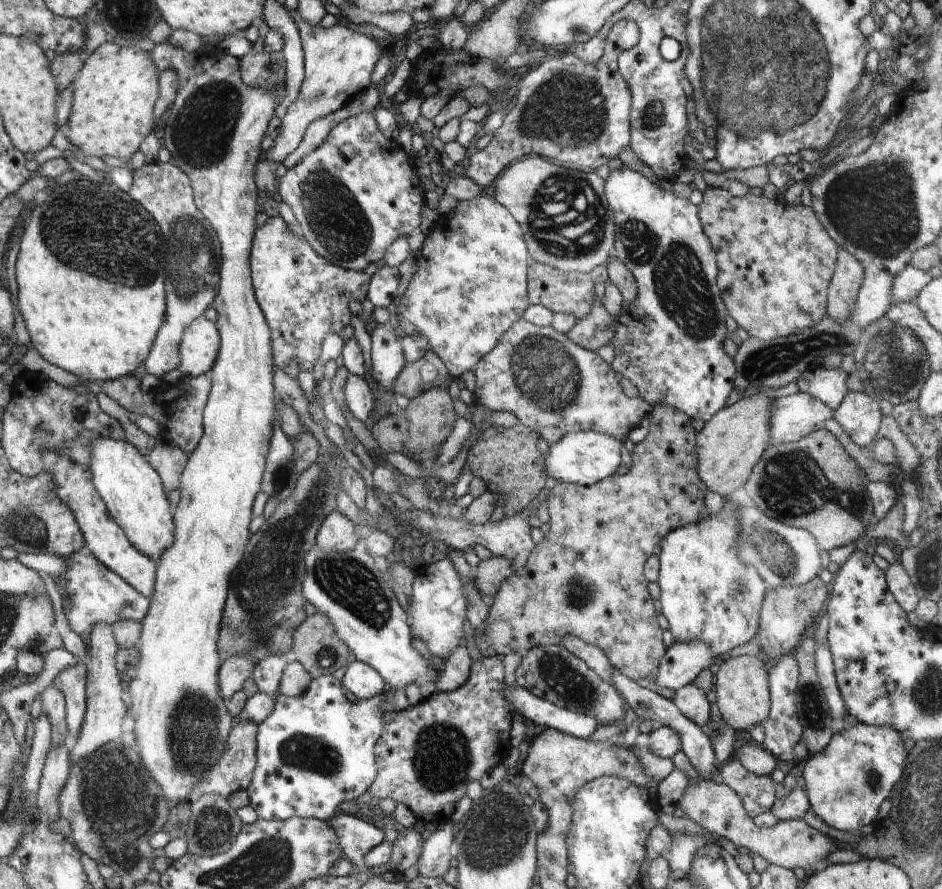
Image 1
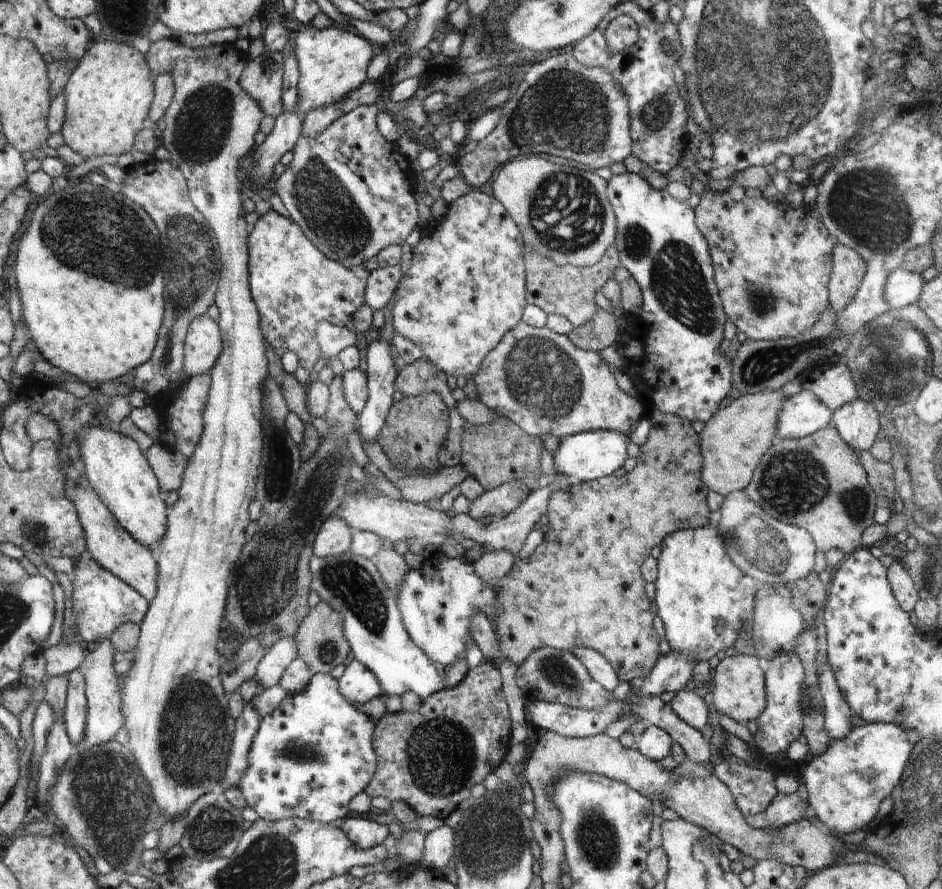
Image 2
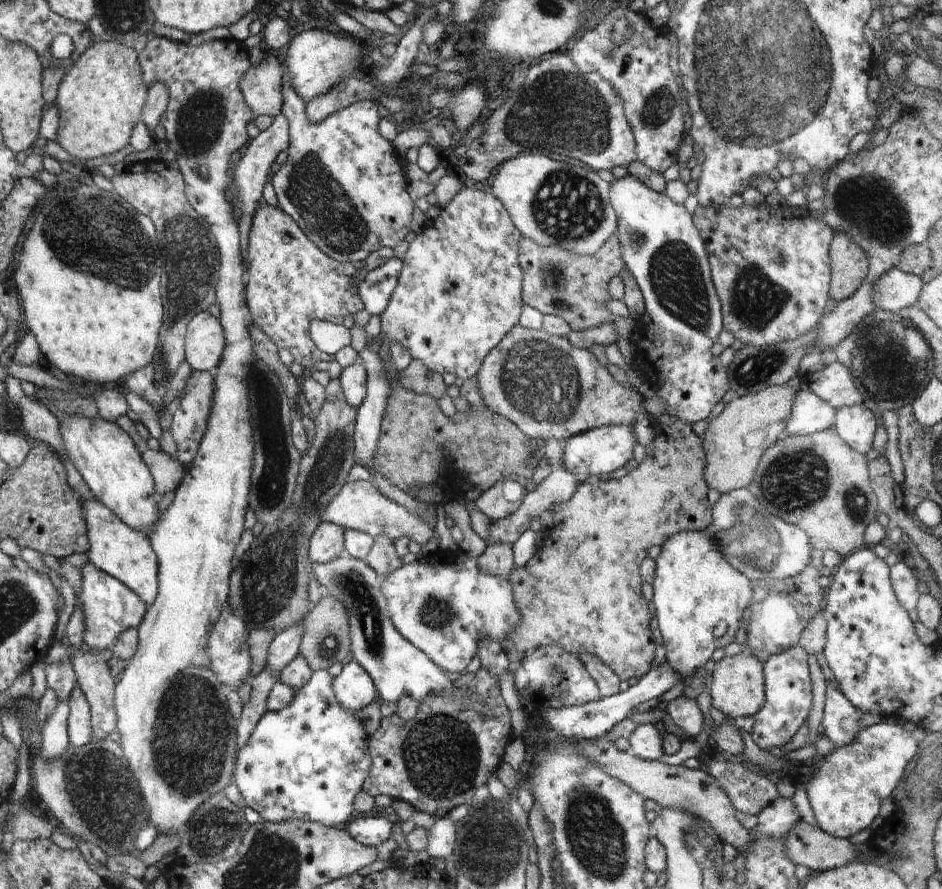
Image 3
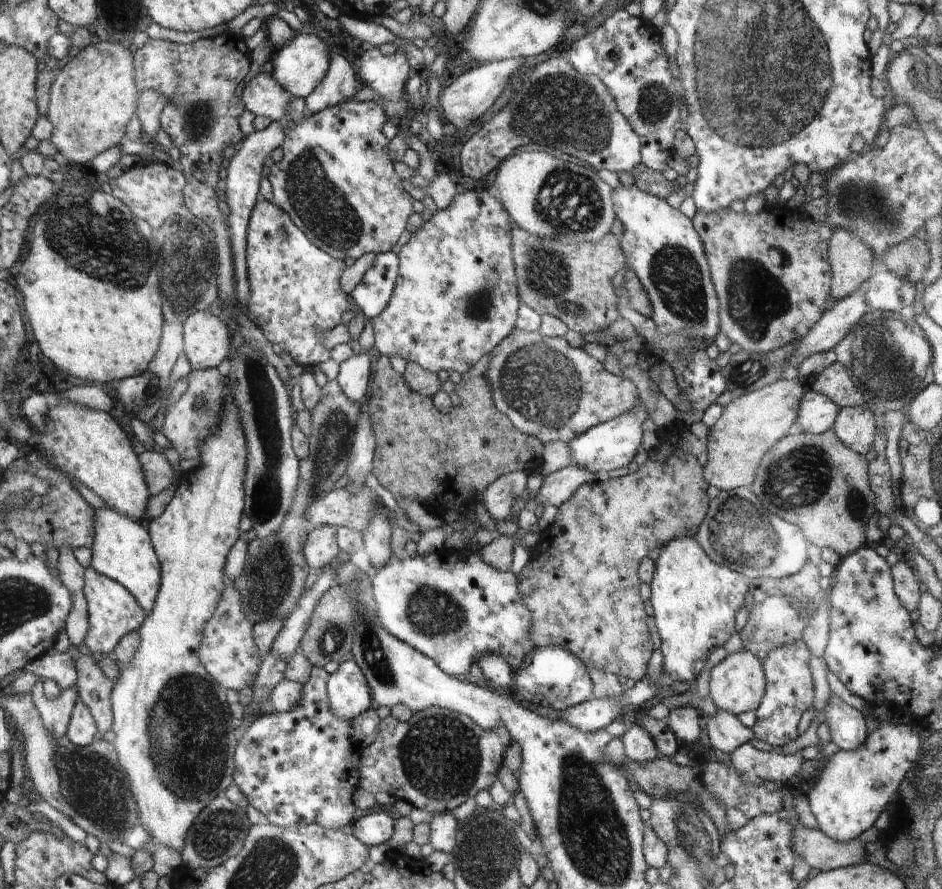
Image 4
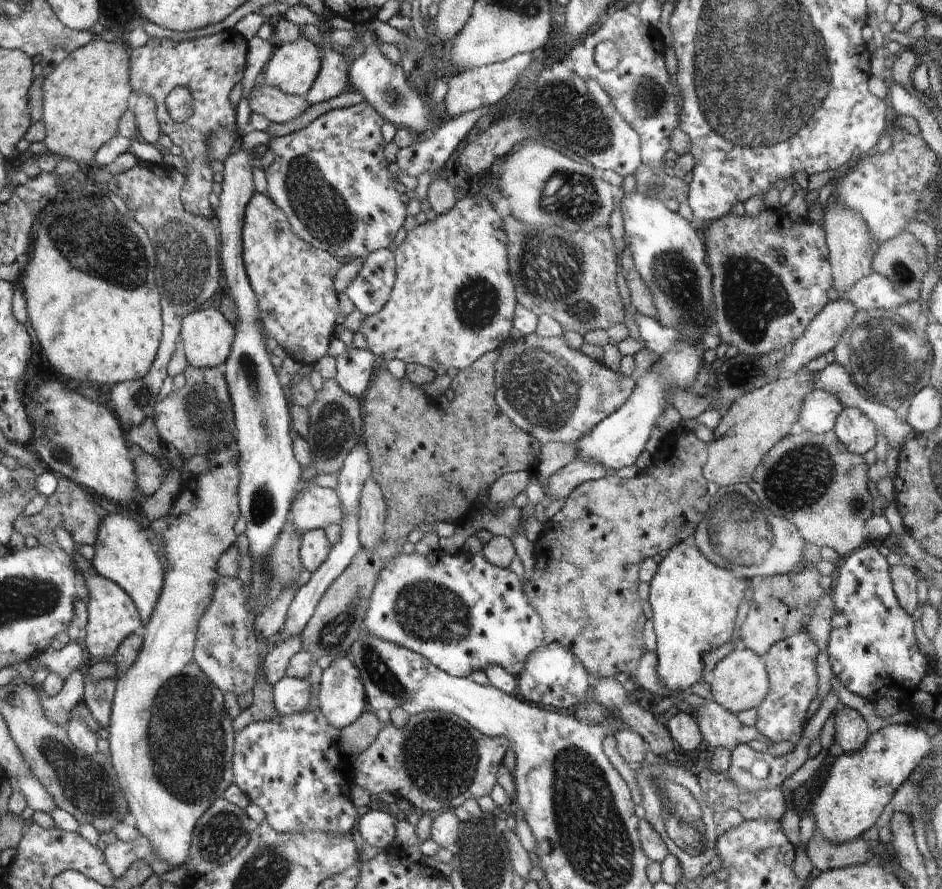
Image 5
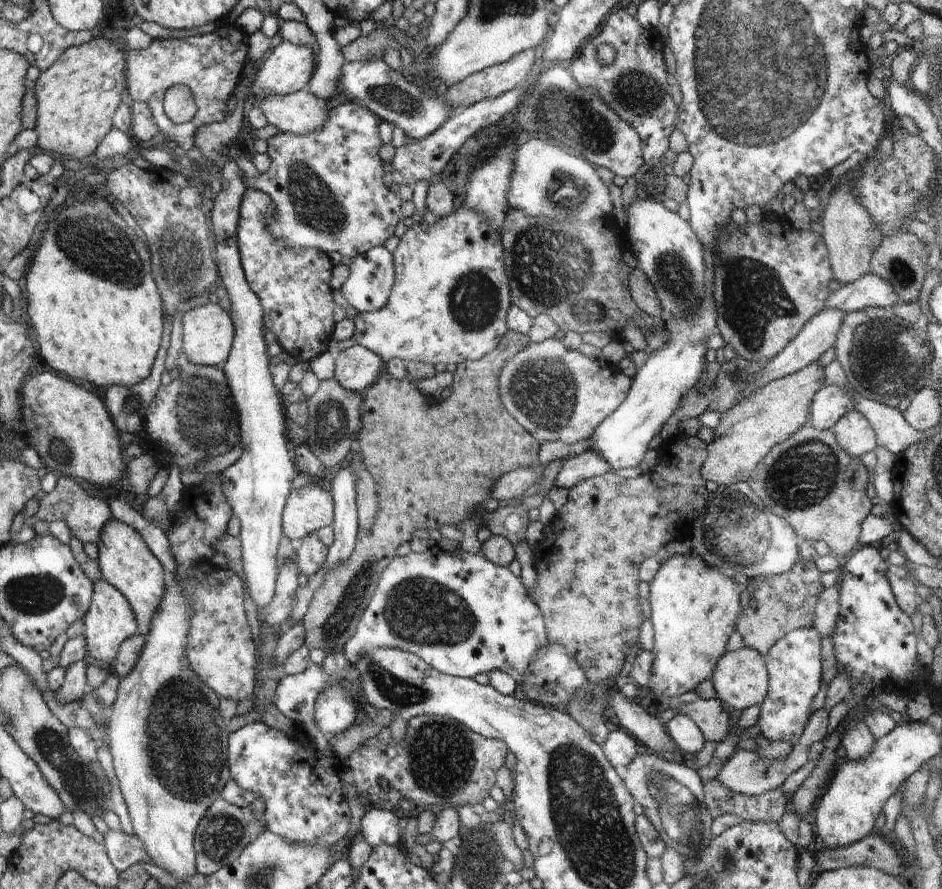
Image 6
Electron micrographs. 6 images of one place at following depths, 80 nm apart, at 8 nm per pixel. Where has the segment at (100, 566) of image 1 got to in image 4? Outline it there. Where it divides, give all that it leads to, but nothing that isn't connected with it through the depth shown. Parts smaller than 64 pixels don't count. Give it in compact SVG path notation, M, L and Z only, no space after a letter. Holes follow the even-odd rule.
M91 566L85 568L84 578L83 593L87 602L89 620L84 644L95 657L113 655L122 638L141 628L147 612L127 587L103 574L98 574Z

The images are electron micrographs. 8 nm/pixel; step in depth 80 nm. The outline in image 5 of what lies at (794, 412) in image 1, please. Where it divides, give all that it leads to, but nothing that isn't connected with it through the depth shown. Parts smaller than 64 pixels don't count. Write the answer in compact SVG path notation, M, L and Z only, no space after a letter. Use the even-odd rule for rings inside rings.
M812 389L804 399L798 421L804 431L822 434L833 430L835 420L843 408L833 394Z

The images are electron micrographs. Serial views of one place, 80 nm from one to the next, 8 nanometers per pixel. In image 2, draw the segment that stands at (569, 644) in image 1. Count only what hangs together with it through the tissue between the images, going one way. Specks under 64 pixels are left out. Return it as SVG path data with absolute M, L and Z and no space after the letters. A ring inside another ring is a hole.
M577 646L570 650L576 658L583 662L588 672L596 679L608 692L613 692L614 688L619 684L619 678L610 663L596 649Z

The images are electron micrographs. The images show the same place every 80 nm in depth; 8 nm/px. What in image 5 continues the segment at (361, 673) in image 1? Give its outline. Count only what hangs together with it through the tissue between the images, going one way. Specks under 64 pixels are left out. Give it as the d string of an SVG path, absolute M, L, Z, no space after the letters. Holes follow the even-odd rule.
M349 655L334 659L329 668L323 670L319 707L327 721L340 730L352 724L368 708L359 670Z

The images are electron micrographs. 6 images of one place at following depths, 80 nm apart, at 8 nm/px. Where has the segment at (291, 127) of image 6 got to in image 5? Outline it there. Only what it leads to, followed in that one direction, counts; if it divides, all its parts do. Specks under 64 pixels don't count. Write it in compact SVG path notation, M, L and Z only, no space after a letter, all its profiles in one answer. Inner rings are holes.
M261 81L251 88L247 99L251 112L265 116L272 124L288 123L310 106L306 98L288 94Z

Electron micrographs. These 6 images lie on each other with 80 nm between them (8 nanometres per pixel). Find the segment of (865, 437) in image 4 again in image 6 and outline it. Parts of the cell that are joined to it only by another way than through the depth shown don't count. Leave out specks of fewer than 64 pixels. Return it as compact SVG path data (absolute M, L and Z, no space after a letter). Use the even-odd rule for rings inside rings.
M855 408L849 410L831 428L838 444L855 457L864 456L877 447L877 436L868 419Z

